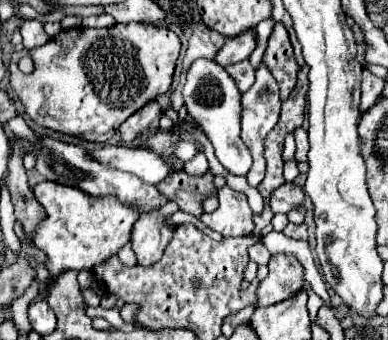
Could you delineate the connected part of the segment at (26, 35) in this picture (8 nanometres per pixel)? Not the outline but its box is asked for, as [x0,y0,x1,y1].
[21,19,49,49]

